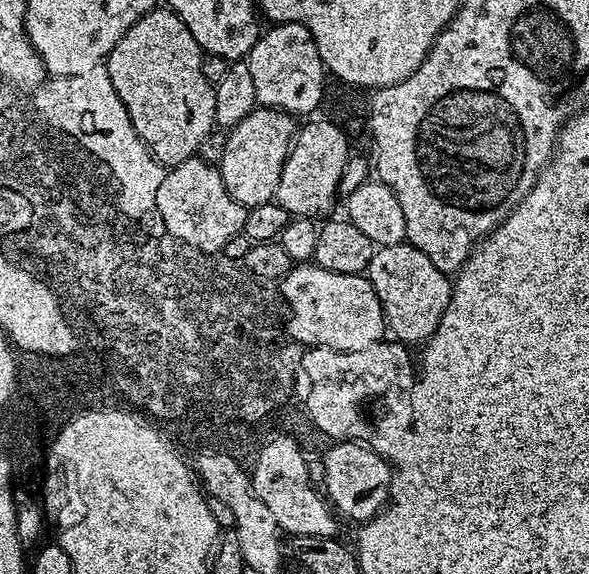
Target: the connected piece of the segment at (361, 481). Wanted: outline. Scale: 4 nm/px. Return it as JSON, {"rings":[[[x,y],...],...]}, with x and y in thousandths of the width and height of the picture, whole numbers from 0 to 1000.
{"rings":[[[574,768],[560,775],[548,805],[552,829],[550,859],[564,883],[582,897],[618,909],[638,899],[659,876],[666,814],[645,789],[632,786],[618,774],[599,768]]]}

